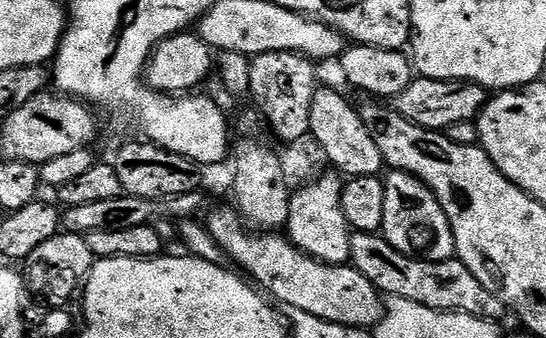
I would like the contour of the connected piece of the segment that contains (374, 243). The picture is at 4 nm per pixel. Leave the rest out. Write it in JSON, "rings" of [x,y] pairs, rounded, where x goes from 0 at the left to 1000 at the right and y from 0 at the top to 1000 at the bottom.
{"rings":[[[647,686],[641,751],[643,790],[678,822],[681,843],[705,879],[751,882],[751,893],[788,905],[804,923],[844,923],[903,953],[914,950],[916,932],[925,932],[923,896],[897,858],[890,858],[890,846],[883,846],[883,834],[875,834],[875,822],[853,799],[844,769],[767,769],[762,757],[745,757],[722,740],[722,728],[714,728],[701,695],[678,686]]]}

